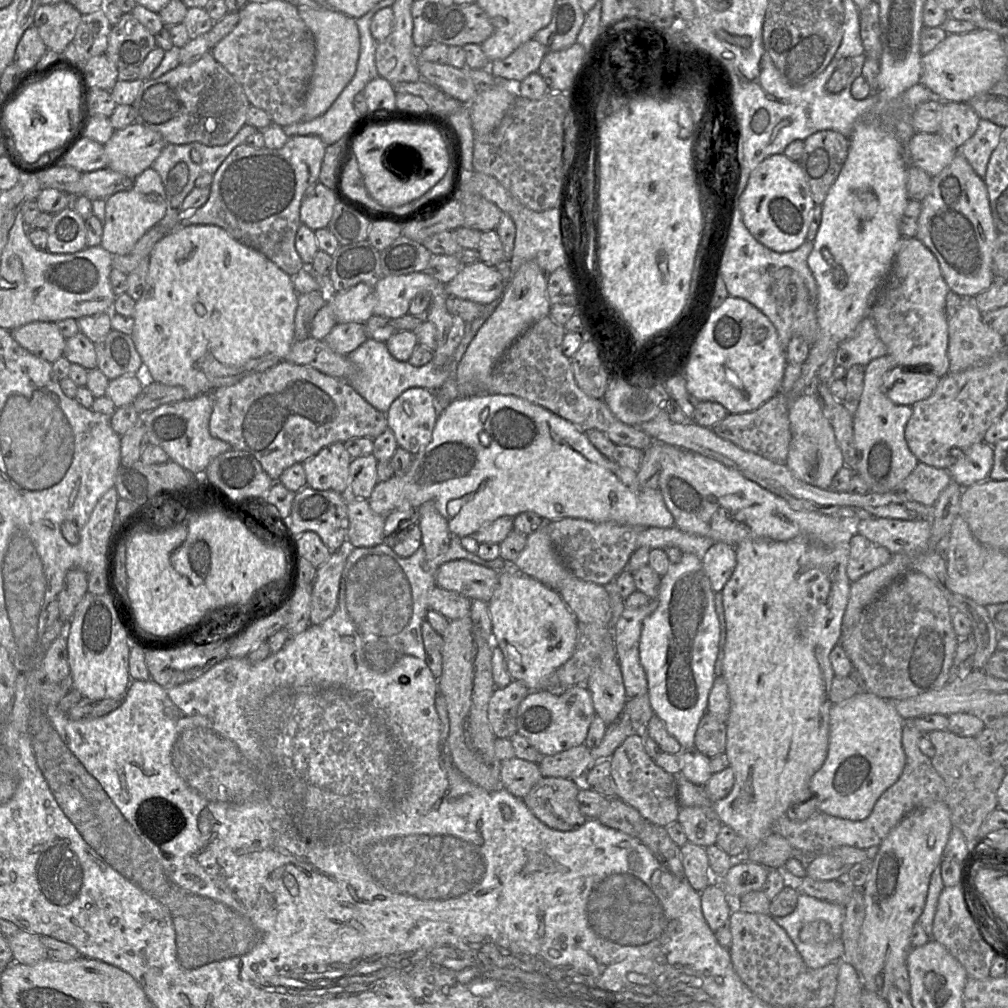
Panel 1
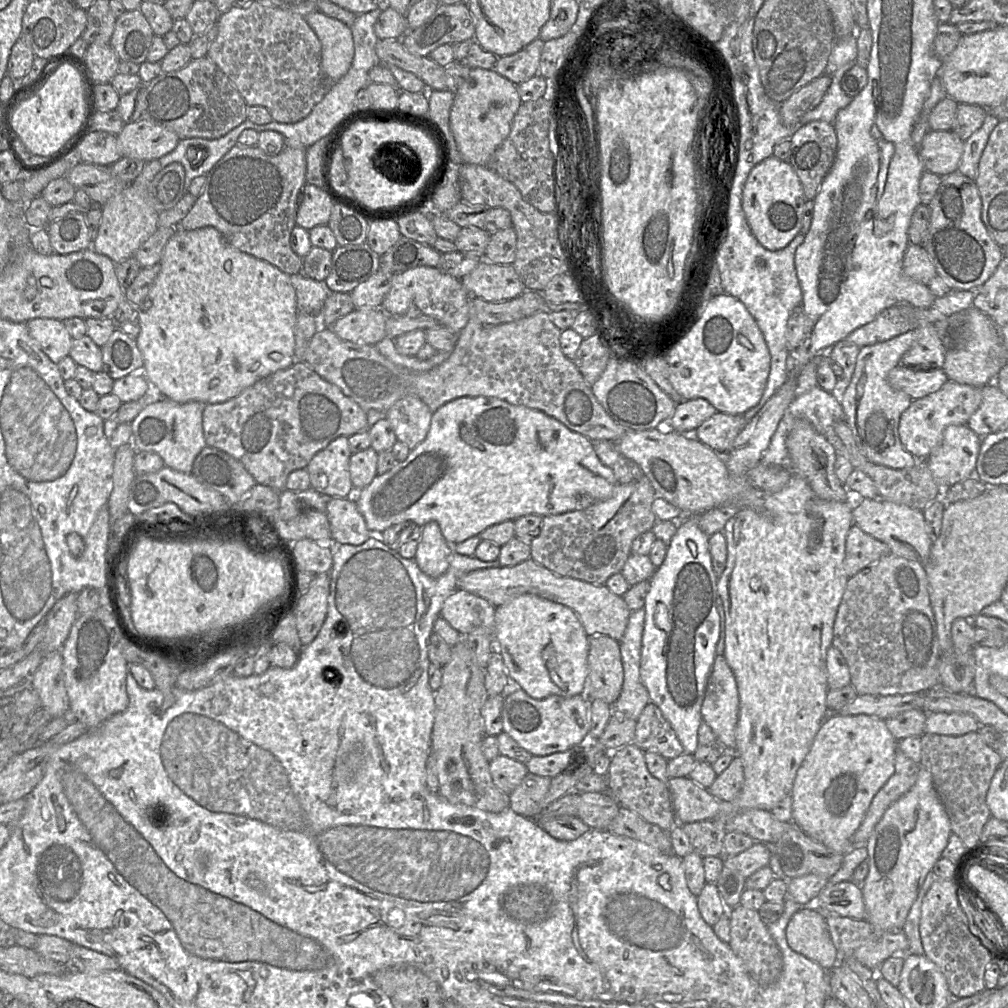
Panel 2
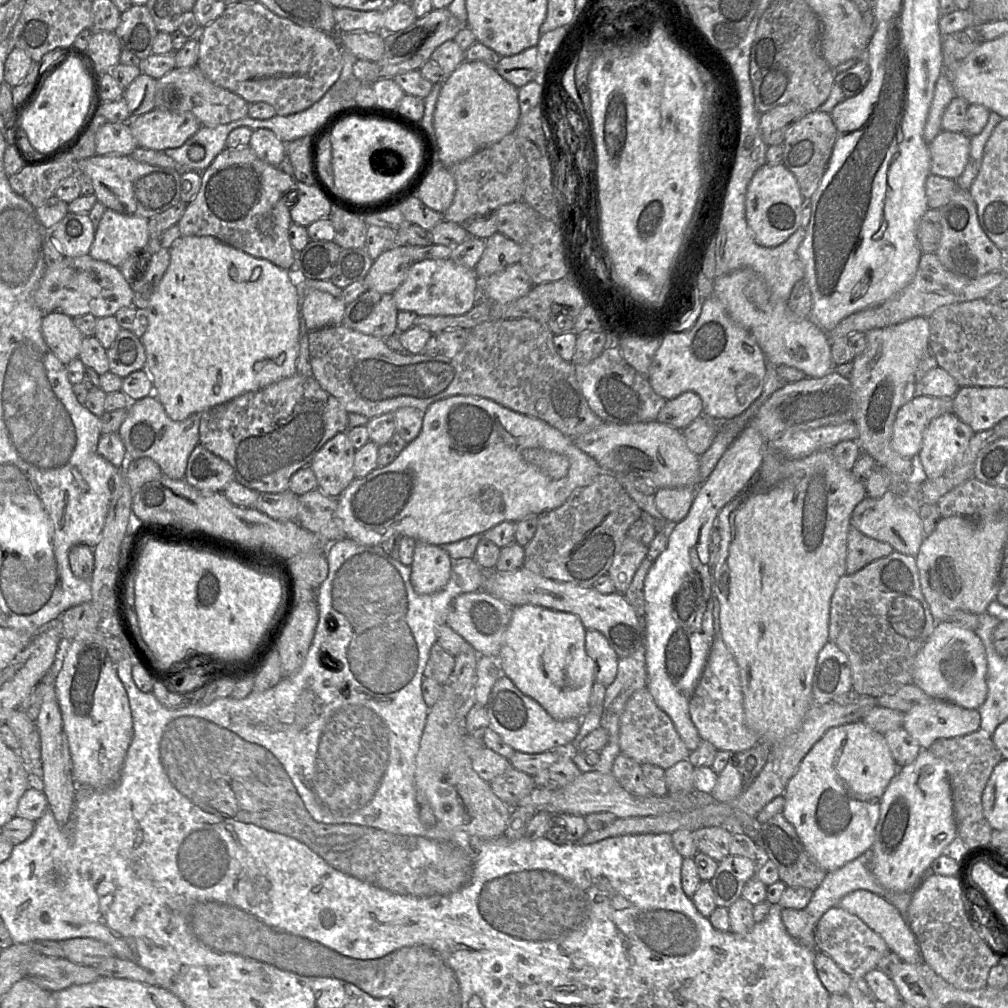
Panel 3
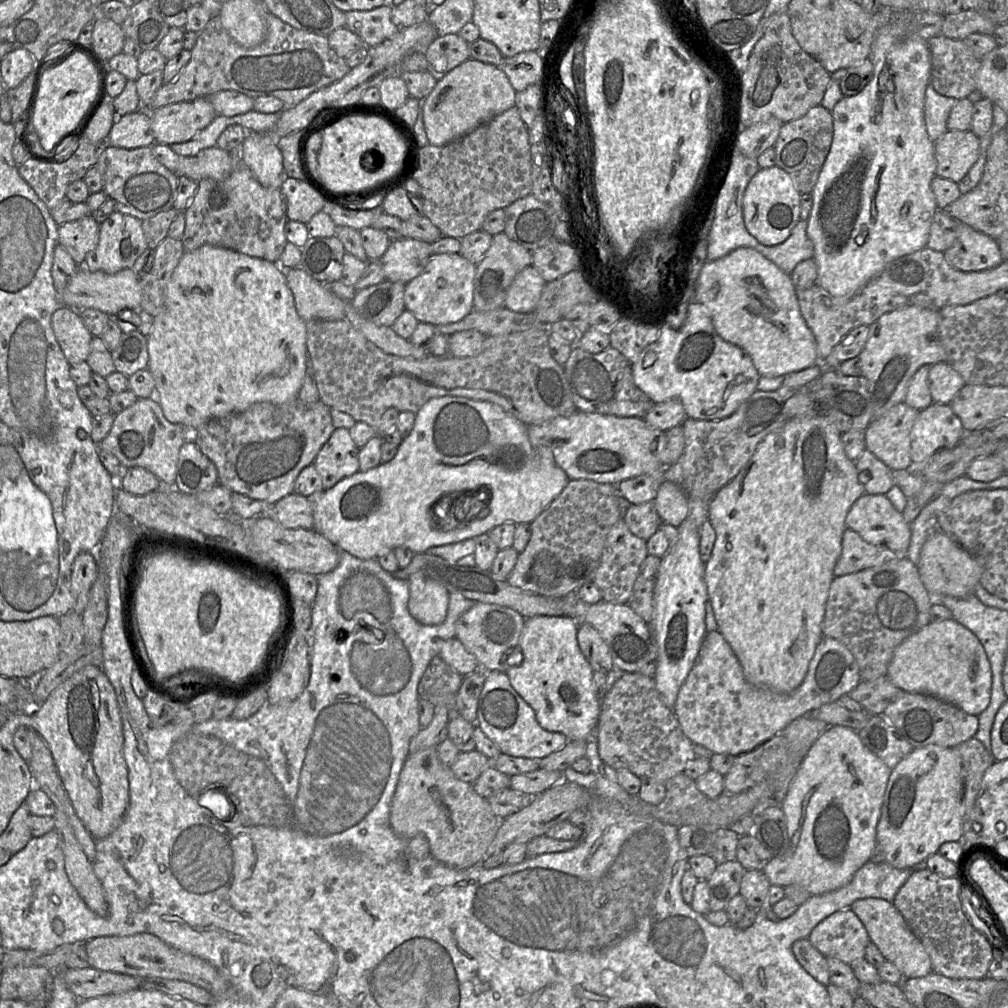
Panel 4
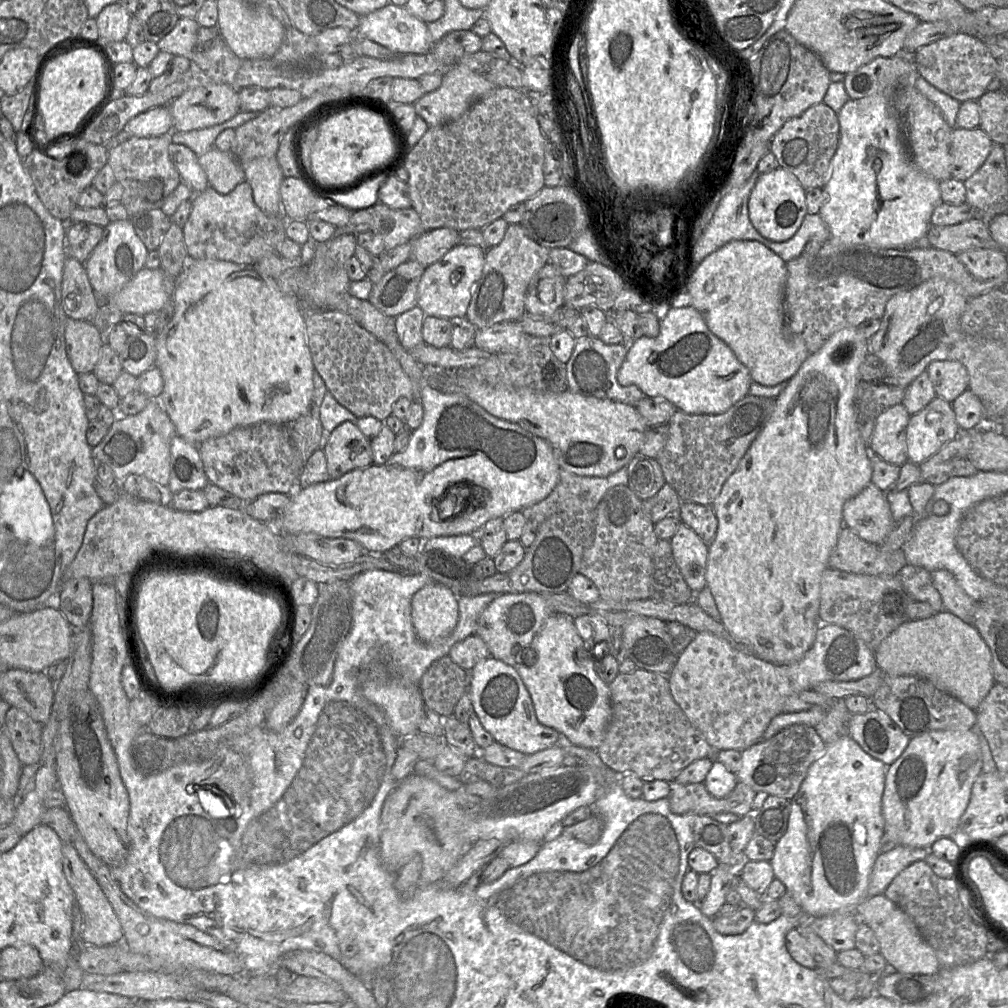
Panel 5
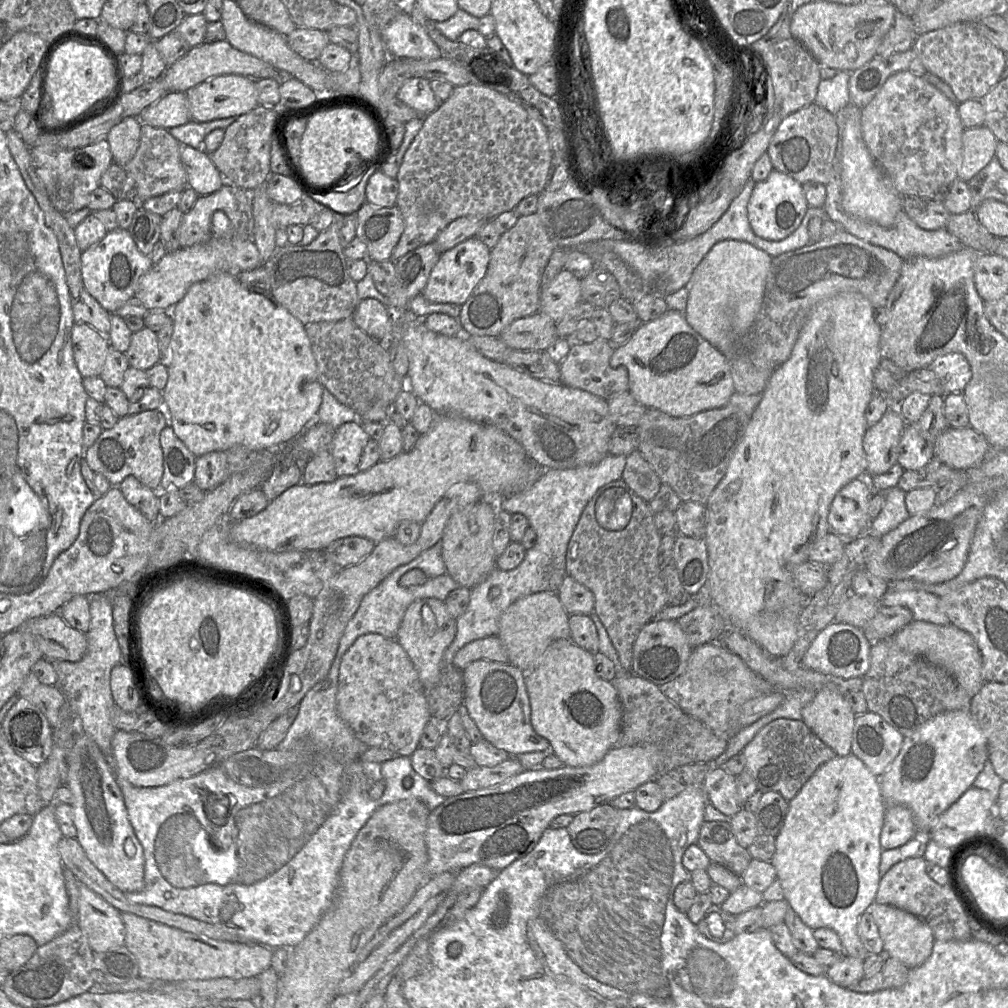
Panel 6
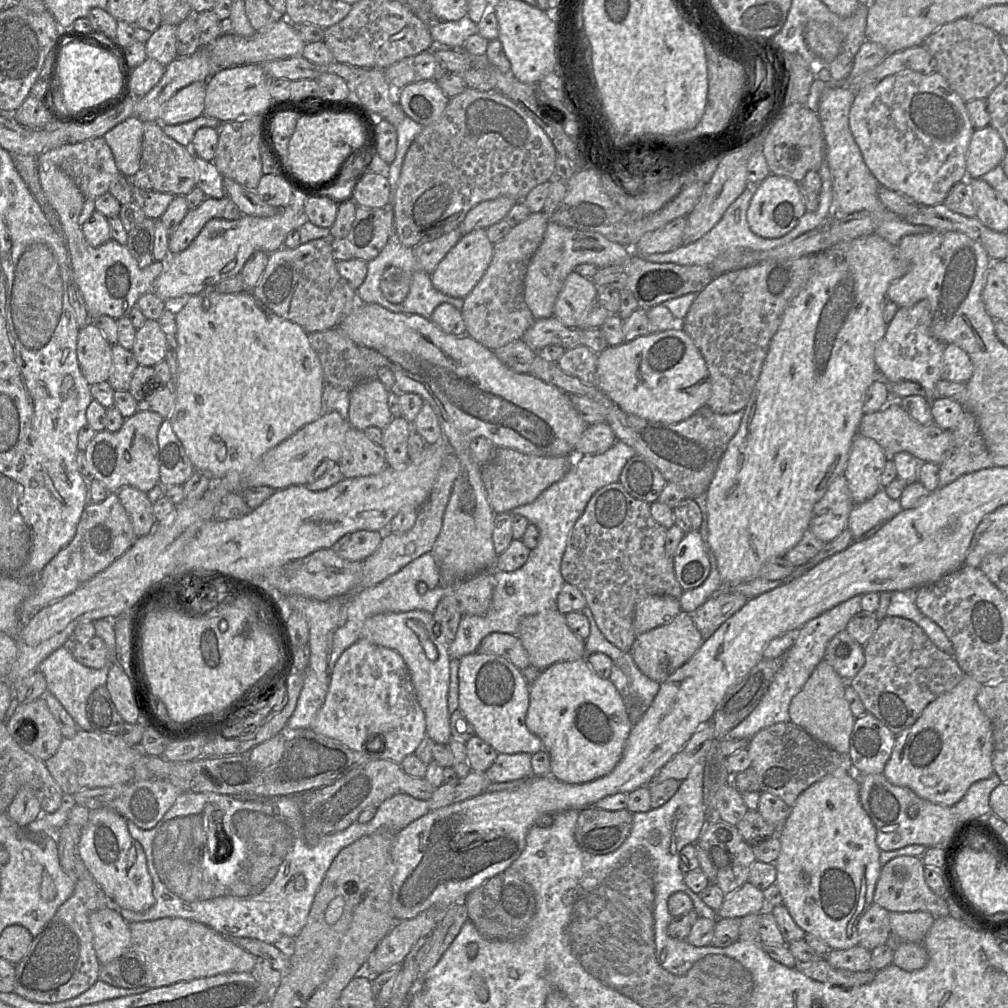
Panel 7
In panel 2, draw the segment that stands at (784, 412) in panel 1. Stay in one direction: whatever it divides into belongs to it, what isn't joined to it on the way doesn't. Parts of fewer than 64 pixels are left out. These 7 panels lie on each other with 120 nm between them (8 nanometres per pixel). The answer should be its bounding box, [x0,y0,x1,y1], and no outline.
[695,412,746,454]

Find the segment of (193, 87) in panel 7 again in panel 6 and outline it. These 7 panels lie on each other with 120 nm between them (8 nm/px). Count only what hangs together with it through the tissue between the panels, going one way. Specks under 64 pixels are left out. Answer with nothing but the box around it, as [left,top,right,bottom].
[137,92,192,129]

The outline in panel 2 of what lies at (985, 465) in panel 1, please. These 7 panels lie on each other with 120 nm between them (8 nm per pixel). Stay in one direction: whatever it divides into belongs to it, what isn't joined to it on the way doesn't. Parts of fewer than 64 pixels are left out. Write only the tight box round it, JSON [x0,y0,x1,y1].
[927,425,981,487]

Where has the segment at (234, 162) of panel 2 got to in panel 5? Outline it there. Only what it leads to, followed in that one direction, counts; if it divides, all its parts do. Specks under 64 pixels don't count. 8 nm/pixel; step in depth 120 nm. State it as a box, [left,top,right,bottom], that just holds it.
[182,180,286,265]

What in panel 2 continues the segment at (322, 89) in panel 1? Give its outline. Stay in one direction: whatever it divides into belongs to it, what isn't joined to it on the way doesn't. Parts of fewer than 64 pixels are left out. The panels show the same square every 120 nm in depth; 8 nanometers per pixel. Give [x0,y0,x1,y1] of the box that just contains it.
[304,10,354,83]

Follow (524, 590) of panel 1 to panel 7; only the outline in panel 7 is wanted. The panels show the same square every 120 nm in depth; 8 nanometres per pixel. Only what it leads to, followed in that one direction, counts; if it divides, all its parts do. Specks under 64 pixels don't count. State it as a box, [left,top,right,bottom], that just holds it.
[526,658,634,784]

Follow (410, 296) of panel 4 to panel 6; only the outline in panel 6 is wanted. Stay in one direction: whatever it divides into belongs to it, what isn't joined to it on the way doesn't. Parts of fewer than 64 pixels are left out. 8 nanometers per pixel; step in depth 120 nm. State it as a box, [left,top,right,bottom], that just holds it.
[422,237,491,306]

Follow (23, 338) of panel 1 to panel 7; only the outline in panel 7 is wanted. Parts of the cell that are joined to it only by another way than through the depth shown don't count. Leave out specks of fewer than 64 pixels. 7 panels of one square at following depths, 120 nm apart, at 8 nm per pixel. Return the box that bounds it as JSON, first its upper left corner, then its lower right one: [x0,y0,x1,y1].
[76,325,112,385]

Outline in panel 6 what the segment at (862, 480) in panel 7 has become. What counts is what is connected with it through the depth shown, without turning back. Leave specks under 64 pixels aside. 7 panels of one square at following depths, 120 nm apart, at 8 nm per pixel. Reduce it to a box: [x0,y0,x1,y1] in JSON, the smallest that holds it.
[863,407,906,477]

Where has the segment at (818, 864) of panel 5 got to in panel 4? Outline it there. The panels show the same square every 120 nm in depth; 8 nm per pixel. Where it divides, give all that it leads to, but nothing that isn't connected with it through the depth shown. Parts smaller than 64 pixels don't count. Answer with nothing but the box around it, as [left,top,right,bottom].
[762,726,892,895]

